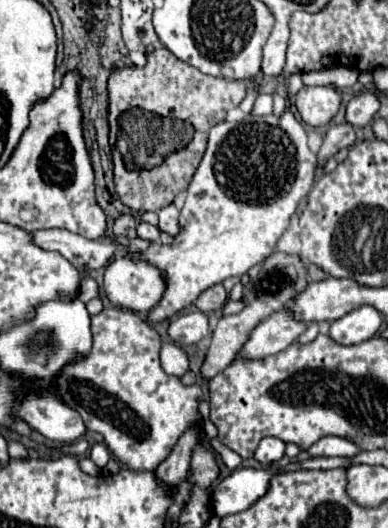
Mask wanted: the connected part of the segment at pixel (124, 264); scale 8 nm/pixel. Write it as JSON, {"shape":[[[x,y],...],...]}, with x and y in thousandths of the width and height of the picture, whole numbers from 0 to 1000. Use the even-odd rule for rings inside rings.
{"shape":[[[299,485],[268,515],[268,549],[289,576],[309,583],[330,583],[345,591],[387,591],[407,580],[428,553],[428,515],[381,492],[351,492],[340,485]]]}

